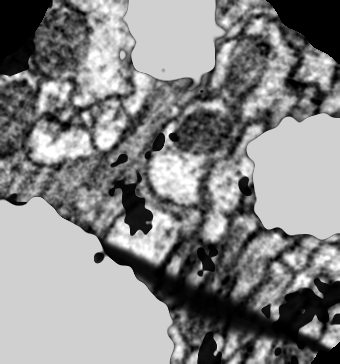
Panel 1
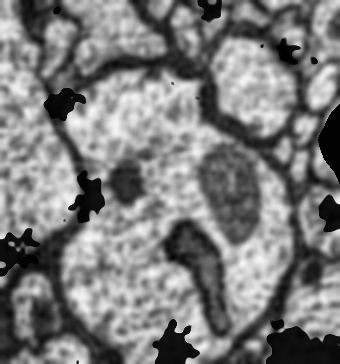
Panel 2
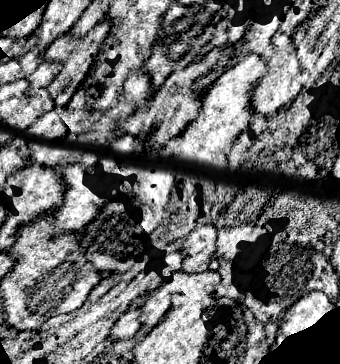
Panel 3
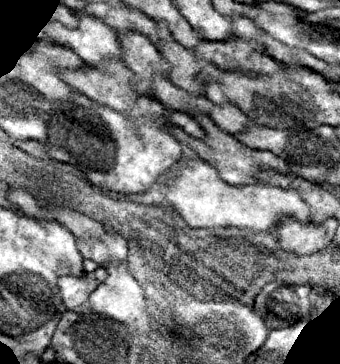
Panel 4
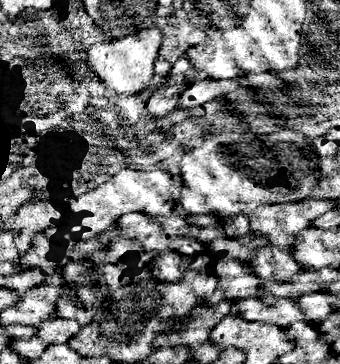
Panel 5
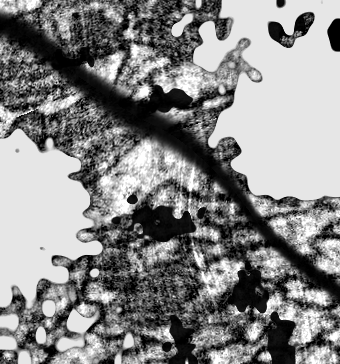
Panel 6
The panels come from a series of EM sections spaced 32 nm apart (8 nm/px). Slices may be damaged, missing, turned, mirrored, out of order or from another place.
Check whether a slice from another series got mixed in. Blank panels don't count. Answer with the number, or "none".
2

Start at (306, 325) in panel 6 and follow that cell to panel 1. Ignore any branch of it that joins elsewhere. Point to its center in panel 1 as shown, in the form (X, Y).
(332, 262)

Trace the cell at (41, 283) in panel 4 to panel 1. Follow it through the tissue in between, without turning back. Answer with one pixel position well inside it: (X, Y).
(91, 24)

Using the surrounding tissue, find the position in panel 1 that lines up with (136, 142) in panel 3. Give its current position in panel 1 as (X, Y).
(207, 235)

